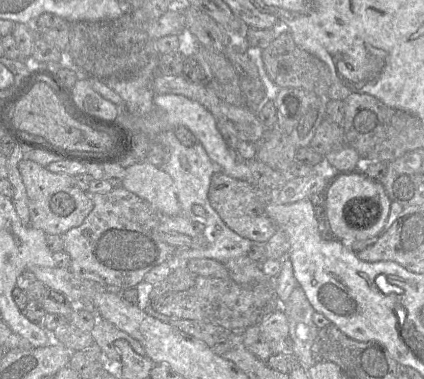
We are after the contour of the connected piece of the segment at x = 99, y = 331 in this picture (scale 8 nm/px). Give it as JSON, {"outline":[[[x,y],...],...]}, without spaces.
{"outline":[[[98,317],[90,334],[101,351],[112,360],[121,360],[121,355],[114,345],[114,342],[118,339],[127,341],[136,353],[146,356],[146,351],[139,341],[101,317]]]}

